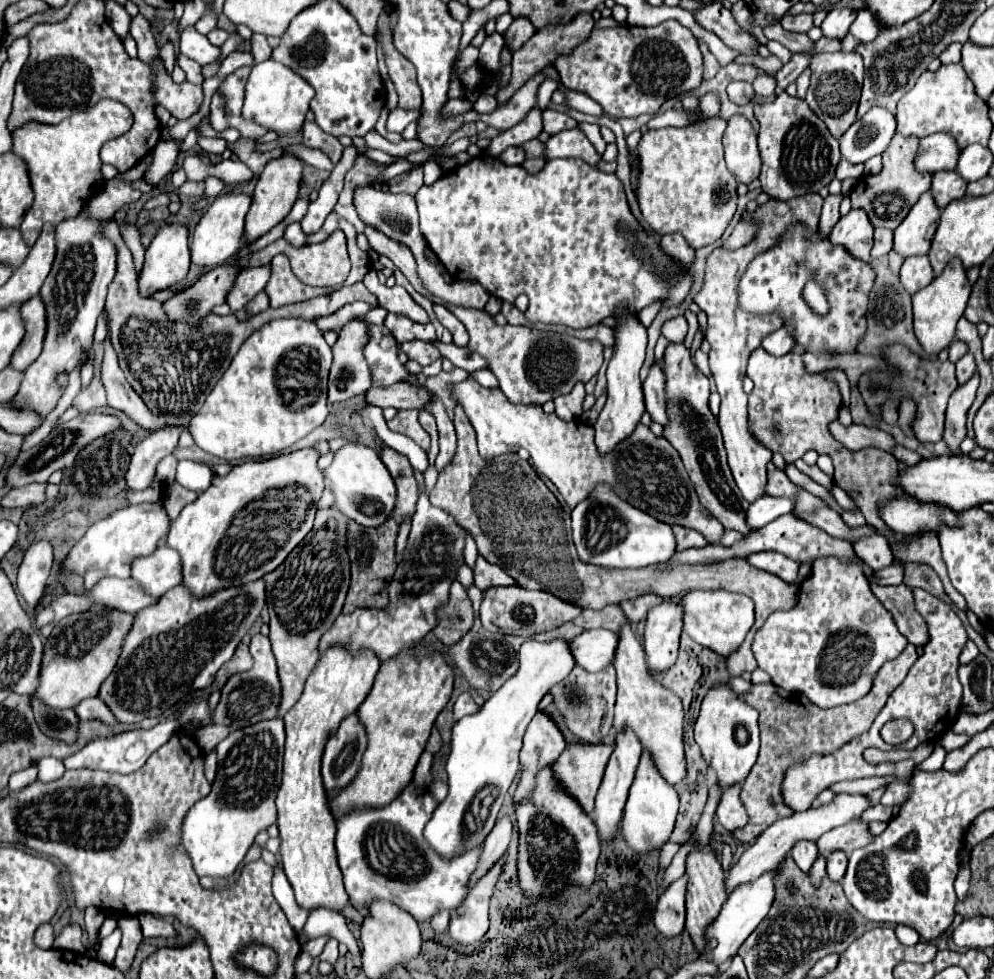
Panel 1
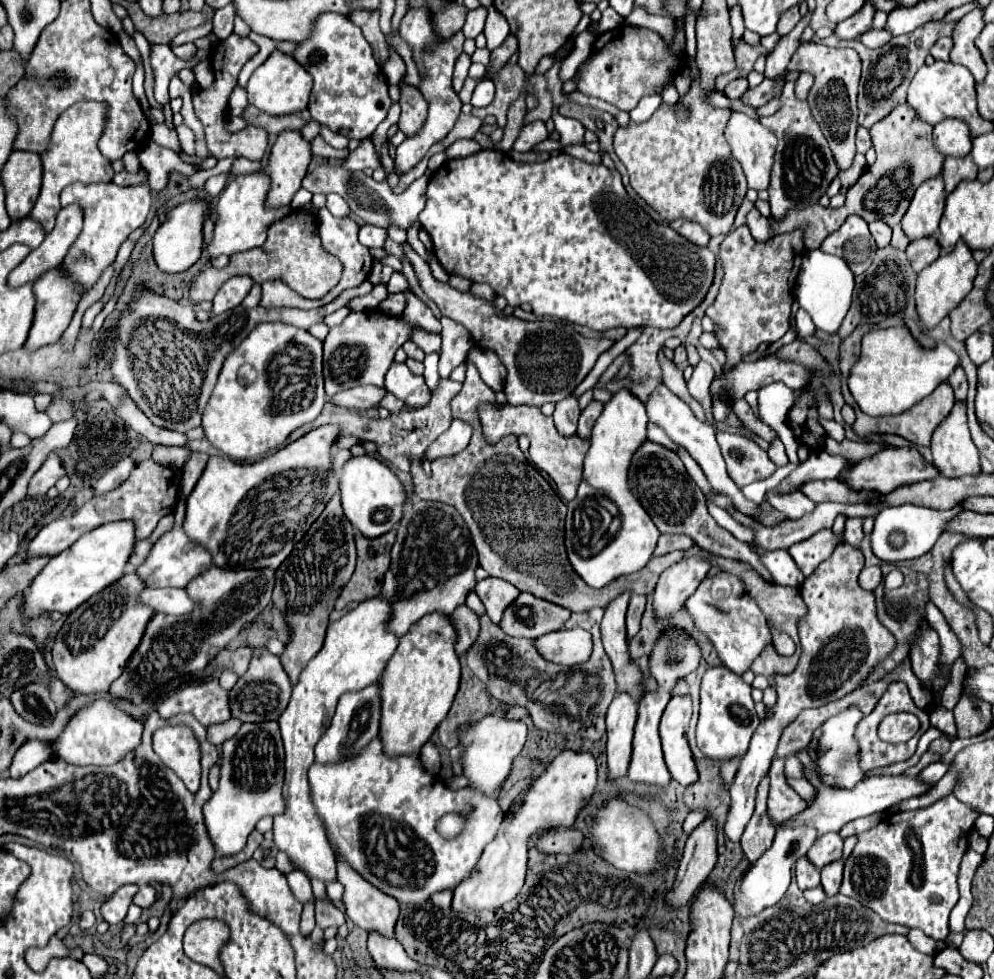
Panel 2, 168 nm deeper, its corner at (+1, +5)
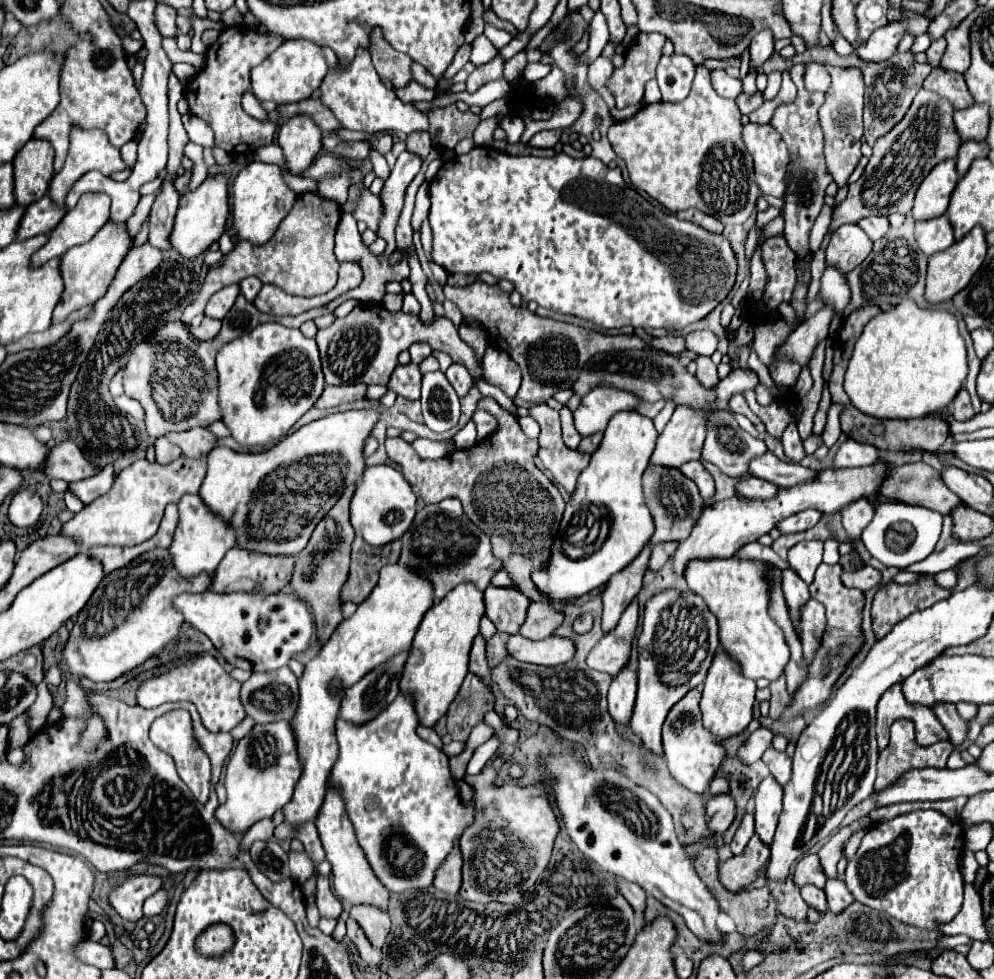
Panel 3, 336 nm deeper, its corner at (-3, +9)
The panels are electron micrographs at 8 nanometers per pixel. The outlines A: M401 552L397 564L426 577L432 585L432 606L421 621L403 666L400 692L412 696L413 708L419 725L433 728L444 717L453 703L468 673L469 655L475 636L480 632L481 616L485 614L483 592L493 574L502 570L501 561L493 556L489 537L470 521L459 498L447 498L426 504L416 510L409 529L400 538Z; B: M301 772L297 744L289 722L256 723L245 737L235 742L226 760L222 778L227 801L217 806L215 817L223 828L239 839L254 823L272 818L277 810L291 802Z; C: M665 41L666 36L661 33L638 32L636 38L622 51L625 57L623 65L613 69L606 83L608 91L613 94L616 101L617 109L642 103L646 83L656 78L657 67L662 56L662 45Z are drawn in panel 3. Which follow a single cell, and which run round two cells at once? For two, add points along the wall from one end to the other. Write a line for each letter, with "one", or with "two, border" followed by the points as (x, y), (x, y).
A: two, border (482, 592), (470, 582), (461, 582), (440, 601), (432, 605)
B: one
C: one

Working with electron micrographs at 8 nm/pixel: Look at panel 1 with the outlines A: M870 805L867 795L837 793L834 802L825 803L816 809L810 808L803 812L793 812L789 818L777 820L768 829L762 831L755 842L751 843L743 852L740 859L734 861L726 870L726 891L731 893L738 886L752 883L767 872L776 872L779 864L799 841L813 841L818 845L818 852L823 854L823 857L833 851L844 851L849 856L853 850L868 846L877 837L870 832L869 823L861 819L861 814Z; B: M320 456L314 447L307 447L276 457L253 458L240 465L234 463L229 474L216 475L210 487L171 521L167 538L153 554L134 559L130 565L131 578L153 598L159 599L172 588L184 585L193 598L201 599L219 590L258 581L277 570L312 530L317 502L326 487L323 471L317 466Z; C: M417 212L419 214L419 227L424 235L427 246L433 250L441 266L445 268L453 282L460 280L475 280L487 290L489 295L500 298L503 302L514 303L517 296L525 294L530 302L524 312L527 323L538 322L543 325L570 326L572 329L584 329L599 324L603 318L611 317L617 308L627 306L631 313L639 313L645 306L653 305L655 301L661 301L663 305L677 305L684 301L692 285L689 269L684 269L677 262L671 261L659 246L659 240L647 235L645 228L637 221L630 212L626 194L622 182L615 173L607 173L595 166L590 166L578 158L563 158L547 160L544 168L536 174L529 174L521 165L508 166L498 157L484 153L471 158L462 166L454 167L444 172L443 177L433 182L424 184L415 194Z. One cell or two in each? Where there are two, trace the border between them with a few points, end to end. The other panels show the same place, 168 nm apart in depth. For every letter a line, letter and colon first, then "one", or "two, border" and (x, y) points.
A: two, border (860, 817), (857, 816), (842, 825), (836, 825), (826, 831), (816, 842)
B: two, border (162, 543), (173, 549), (180, 558), (181, 584)
C: one

